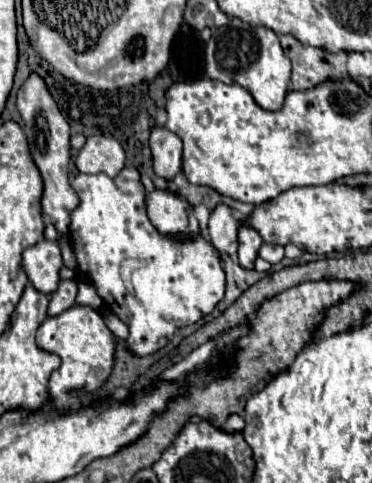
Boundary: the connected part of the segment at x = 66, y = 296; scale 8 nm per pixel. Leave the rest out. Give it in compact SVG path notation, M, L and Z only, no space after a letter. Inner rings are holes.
M61 280L59 288L51 294L47 314L49 316L59 316L61 312L69 310L75 304L75 296L77 296L77 284L75 284L75 280Z

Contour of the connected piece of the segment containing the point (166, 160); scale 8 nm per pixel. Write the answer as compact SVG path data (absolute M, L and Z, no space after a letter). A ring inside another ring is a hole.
M153 128L151 132L153 170L159 178L173 180L181 170L181 140L169 134L165 128Z

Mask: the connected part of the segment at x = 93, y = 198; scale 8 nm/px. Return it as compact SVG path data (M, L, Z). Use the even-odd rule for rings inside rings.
M125 166L115 180L107 174L77 174L71 184L81 200L71 214L71 246L77 256L79 272L89 278L107 308L129 326L125 348L133 352L133 356L143 358L155 354L165 344L169 344L179 328L195 324L199 318L213 312L215 304L225 294L225 272L221 268L219 256L215 254L213 246L203 240L201 234L195 240L173 240L155 230L145 210L147 192L141 184L137 168ZM123 258L139 260L141 268L133 270L129 276L121 276L119 266Z

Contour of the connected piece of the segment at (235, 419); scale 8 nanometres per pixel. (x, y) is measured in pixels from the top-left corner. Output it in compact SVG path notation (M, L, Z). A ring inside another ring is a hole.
M231 414L221 428L223 428L225 432L241 432L241 430L245 428L245 422L243 422L243 418L241 418L239 414Z

